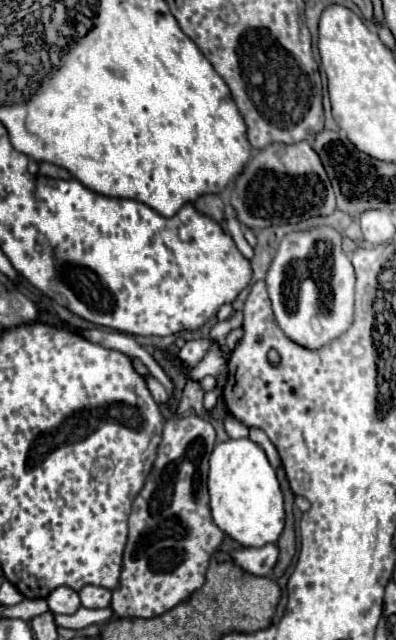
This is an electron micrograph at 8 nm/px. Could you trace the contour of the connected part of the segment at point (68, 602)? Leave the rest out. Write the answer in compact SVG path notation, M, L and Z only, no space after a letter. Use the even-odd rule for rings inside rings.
M59 586L47 596L47 604L49 610L53 610L55 614L75 614L77 608L81 606L81 600L73 588Z

